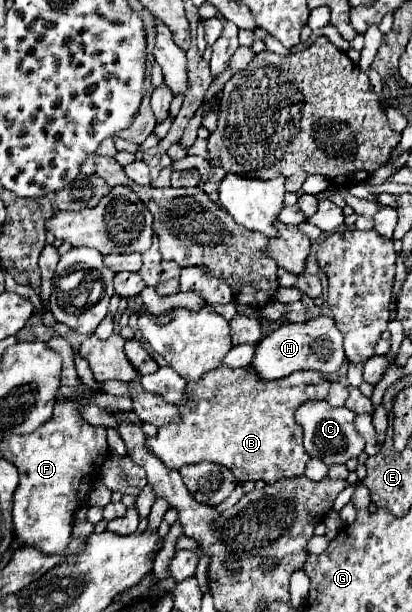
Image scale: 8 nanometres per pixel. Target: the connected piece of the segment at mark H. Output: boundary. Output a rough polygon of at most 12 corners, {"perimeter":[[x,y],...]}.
{"perimeter":[[333,318],[283,324],[255,346],[261,380],[337,372],[345,360]]}

